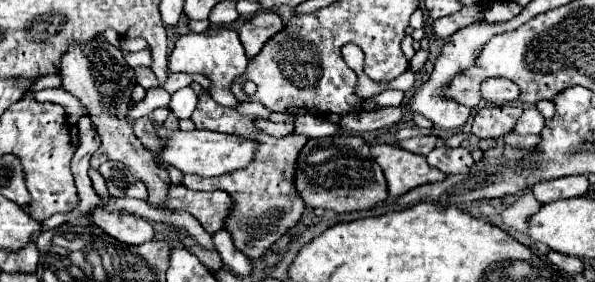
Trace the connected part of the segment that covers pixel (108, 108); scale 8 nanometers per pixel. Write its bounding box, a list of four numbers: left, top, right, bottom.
[60,35,170,209]

